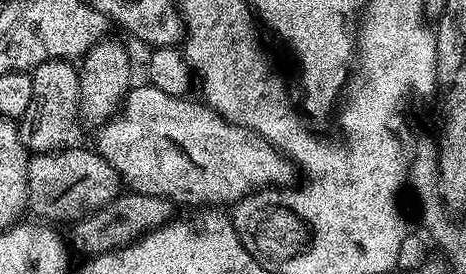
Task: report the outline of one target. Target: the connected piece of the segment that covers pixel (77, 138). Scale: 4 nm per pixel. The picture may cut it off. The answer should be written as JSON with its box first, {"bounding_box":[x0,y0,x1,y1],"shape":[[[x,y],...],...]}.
{"bounding_box":[17,59,82,155],"shape":[[[48,59],[43,65],[34,67],[31,74],[35,85],[35,97],[31,97],[31,106],[19,120],[17,128],[26,151],[33,155],[42,155],[82,146],[80,70],[70,60]]]}

